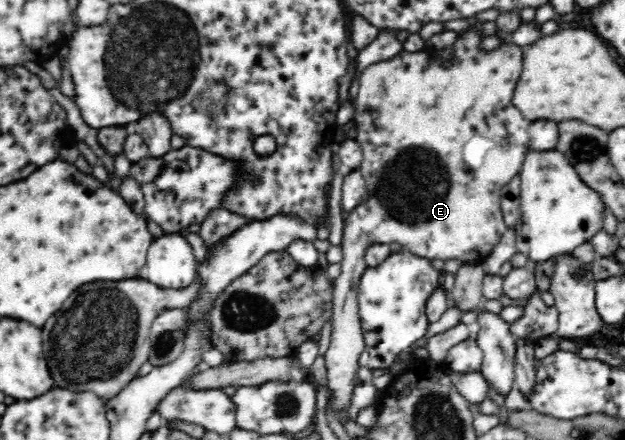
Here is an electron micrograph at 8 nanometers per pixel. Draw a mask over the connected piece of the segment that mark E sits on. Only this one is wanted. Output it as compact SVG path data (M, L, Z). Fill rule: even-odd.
M471 16L469 23L466 29L456 33L457 37L448 50L443 48L440 50L426 50L424 54L406 54L401 52L391 57L391 59L368 65L361 71L361 75L359 75L361 87L359 87L359 93L357 93L357 97L354 99L356 111L353 121L355 122L354 129L357 131L355 140L359 143L363 153L363 161L359 164L358 169L366 181L366 195L361 200L359 210L344 215L345 227L343 229L341 245L343 252L343 259L341 261L342 272L332 283L332 330L329 348L324 355L327 376L326 387L328 387L326 411L334 413L344 423L348 423L348 418L343 417L343 415L347 415L347 411L351 409L353 391L355 391L355 383L357 383L357 377L359 377L359 369L361 369L361 355L365 351L365 338L363 337L363 328L361 327L358 312L358 287L363 272L368 268L364 260L364 253L367 247L373 242L388 244L391 241L397 241L397 243L401 243L403 249L409 250L419 257L429 258L431 260L459 259L465 263L481 264L483 263L483 259L493 251L493 247L501 241L503 233L508 229L502 213L501 189L509 183L509 180L514 175L518 174L522 163L526 159L526 155L530 151L529 137L527 137L529 121L523 117L521 111L513 104L514 92L518 85L521 69L523 69L523 49L513 42L505 42L503 40L495 49L489 51L483 48L481 41L485 37L495 37L495 35L499 35L501 32L495 20L481 20L476 16Z

